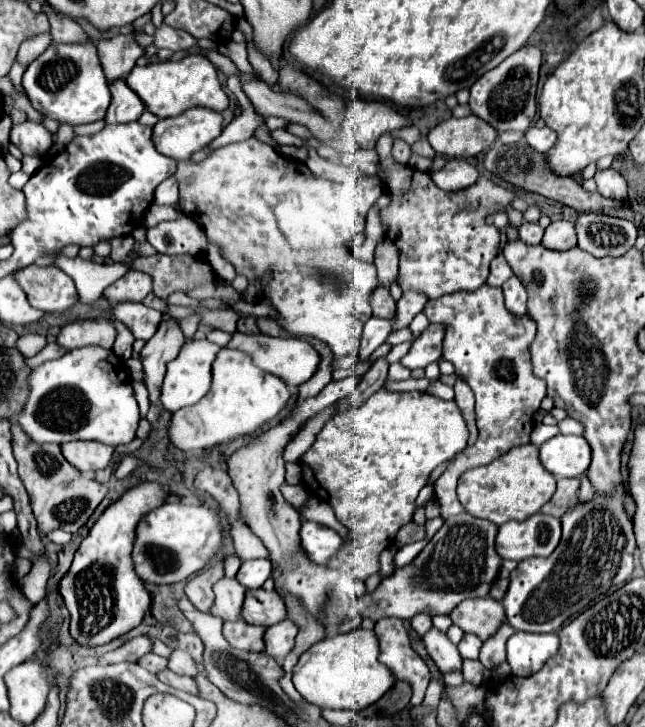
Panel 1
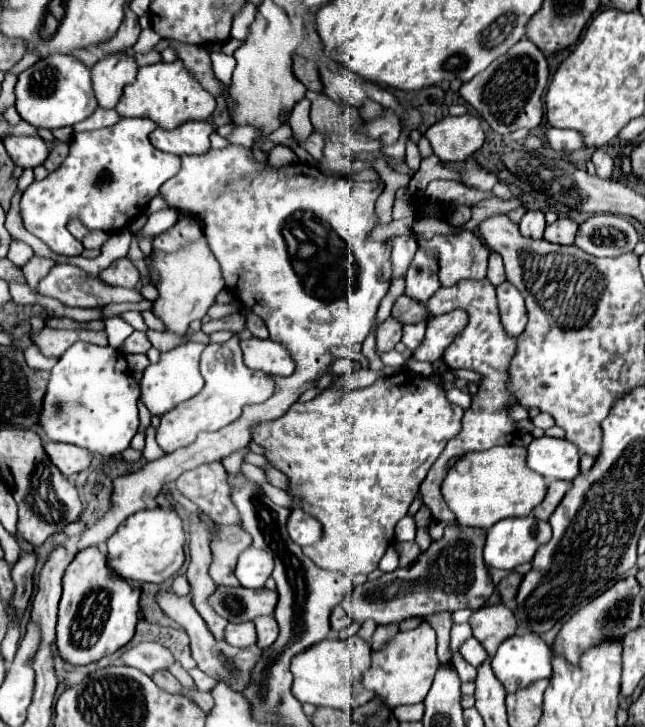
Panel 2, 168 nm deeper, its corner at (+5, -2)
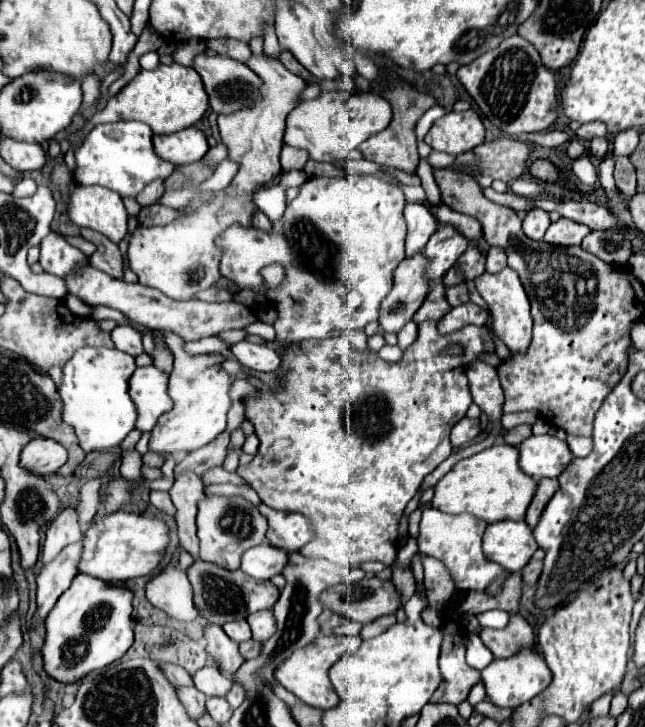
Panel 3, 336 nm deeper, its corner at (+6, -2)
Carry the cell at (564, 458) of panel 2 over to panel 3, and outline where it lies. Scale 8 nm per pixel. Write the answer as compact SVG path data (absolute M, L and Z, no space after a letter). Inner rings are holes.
M532 435L520 443L518 451L520 469L534 479L560 477L574 459L568 443L554 435Z

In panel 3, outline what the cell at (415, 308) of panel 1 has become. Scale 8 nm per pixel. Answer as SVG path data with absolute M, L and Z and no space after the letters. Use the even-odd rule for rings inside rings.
M440 227L430 237L422 253L428 259L426 281L434 283L442 279L454 267L454 261L464 253L466 247L468 247L468 239L460 235L454 227Z

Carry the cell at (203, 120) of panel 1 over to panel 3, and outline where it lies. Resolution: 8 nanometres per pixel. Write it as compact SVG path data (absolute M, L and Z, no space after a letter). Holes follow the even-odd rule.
M188 127L170 135L154 135L152 143L156 153L174 165L196 163L210 149L206 135L198 127Z

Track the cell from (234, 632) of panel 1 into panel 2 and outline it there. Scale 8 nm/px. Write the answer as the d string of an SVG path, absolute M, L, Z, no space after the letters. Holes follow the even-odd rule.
M229 623L225 627L225 641L231 643L233 647L249 647L255 645L257 635L255 635L255 625L253 623Z

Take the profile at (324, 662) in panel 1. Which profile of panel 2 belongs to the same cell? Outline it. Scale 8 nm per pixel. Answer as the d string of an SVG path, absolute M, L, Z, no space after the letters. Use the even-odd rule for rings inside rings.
M355 635L345 641L323 639L293 657L289 667L293 673L293 695L301 703L311 703L315 707L353 711L371 701L371 693L359 685L359 677L363 675L363 669L367 669L367 661L371 661L371 645L361 637Z

